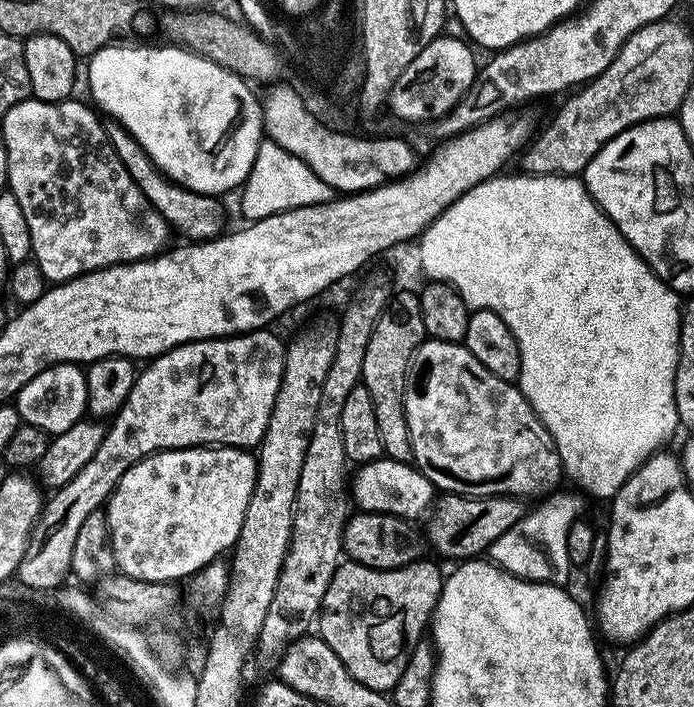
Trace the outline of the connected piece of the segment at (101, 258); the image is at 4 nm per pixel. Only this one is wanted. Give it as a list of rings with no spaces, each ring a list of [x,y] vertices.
[[[29,98],[23,100],[20,104],[15,104],[2,118],[2,124],[4,124],[2,143],[6,146],[6,158],[8,159],[7,191],[12,192],[14,198],[18,198],[18,206],[22,206],[22,214],[26,214],[26,226],[30,226],[32,256],[37,266],[41,268],[44,279],[48,282],[73,280],[76,276],[84,276],[88,272],[93,272],[99,268],[108,268],[111,264],[133,264],[136,260],[149,259],[157,255],[165,247],[164,239],[170,236],[167,222],[144,201],[138,186],[130,178],[126,166],[113,150],[112,144],[108,140],[105,125],[103,123],[100,125],[101,117],[91,107],[89,108],[84,104],[79,104],[76,98],[61,100],[58,104]]]

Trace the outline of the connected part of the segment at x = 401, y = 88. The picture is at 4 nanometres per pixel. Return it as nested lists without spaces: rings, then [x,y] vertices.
[[[443,34],[431,40],[402,70],[398,82],[394,82],[387,103],[392,104],[392,112],[404,120],[429,120],[435,122],[442,116],[447,116],[455,108],[461,98],[468,93],[468,88],[476,78],[477,65],[472,65],[473,49],[467,43],[455,40]]]

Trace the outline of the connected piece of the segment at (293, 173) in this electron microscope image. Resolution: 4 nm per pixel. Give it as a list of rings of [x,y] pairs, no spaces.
[[[271,142],[261,143],[248,176],[239,189],[240,212],[245,221],[261,220],[279,212],[289,212],[295,208],[305,208],[311,204],[325,204],[333,199],[334,193],[326,182],[319,180],[297,156],[291,156],[282,146]]]

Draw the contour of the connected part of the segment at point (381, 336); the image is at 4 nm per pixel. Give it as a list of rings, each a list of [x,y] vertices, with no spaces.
[[[397,291],[382,310],[374,326],[374,334],[370,334],[370,346],[366,346],[366,358],[362,362],[362,387],[370,390],[370,398],[374,402],[374,418],[378,418],[384,456],[403,464],[412,460],[410,430],[404,409],[404,383],[412,354],[425,339],[419,295],[415,291]]]

